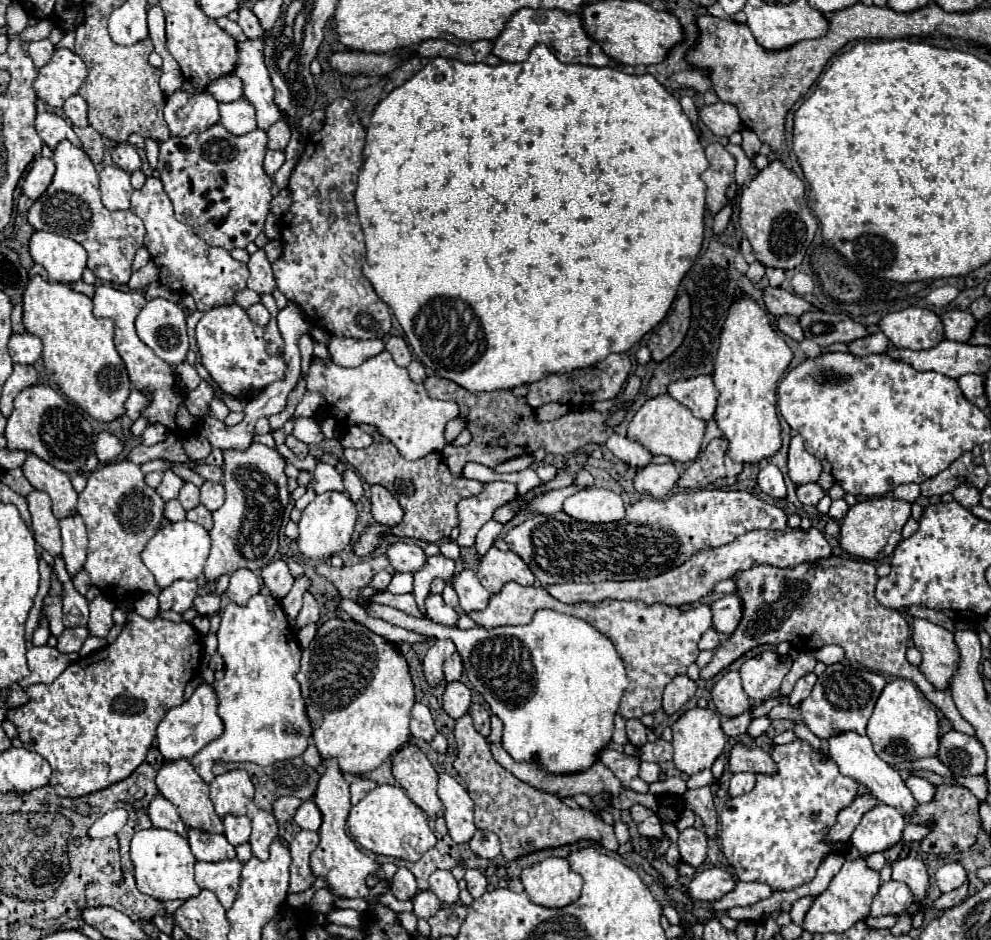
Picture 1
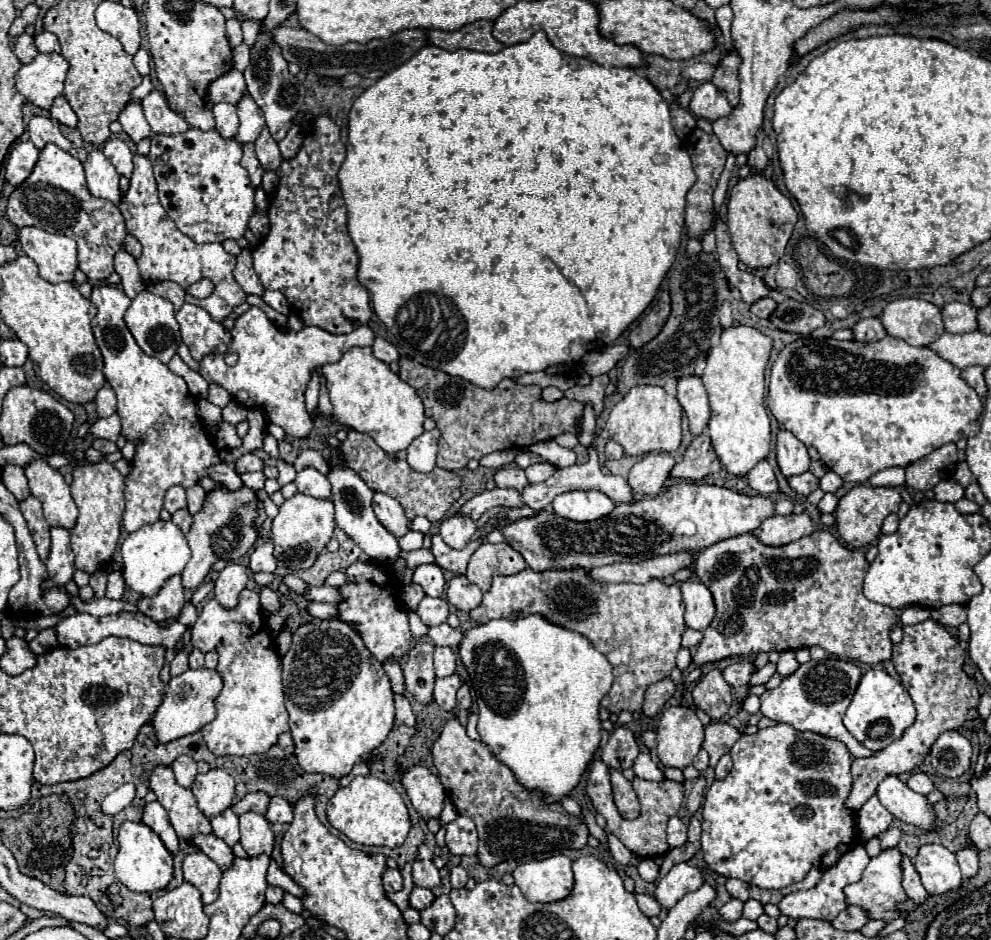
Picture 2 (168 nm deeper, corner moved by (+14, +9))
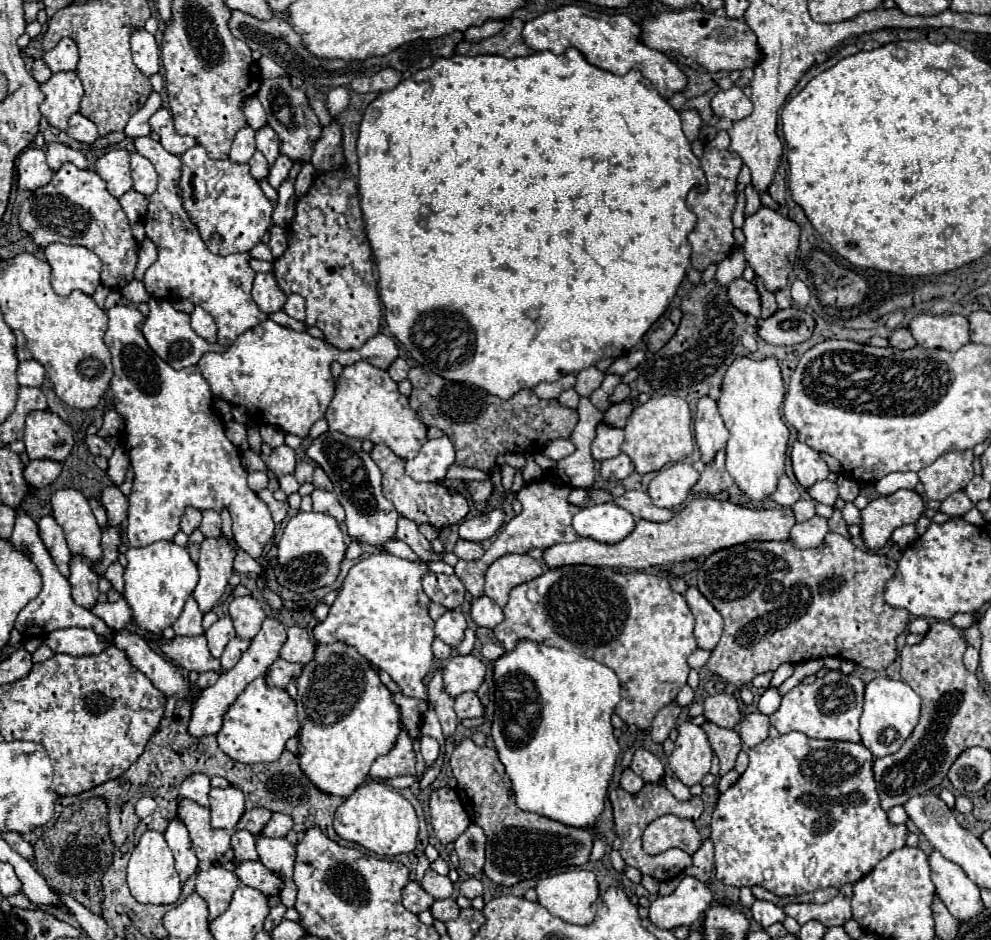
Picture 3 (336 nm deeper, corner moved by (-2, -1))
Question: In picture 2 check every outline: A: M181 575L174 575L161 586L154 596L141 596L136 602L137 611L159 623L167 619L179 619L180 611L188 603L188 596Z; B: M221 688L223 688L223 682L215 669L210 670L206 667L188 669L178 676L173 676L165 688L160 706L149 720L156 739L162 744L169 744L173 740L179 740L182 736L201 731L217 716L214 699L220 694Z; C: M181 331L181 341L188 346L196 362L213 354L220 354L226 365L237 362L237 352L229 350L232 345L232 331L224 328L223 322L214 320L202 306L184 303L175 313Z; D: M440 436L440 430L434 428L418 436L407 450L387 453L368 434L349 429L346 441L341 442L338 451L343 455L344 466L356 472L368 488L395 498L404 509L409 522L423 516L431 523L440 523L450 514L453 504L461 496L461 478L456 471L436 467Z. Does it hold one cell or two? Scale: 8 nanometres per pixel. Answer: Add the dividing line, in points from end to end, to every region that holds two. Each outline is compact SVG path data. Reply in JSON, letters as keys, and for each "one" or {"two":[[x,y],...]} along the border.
{"A":"one","B":"one","C":"one","D":{"two":[[407,450],[407,463],[413,469],[426,472],[435,467]]}}

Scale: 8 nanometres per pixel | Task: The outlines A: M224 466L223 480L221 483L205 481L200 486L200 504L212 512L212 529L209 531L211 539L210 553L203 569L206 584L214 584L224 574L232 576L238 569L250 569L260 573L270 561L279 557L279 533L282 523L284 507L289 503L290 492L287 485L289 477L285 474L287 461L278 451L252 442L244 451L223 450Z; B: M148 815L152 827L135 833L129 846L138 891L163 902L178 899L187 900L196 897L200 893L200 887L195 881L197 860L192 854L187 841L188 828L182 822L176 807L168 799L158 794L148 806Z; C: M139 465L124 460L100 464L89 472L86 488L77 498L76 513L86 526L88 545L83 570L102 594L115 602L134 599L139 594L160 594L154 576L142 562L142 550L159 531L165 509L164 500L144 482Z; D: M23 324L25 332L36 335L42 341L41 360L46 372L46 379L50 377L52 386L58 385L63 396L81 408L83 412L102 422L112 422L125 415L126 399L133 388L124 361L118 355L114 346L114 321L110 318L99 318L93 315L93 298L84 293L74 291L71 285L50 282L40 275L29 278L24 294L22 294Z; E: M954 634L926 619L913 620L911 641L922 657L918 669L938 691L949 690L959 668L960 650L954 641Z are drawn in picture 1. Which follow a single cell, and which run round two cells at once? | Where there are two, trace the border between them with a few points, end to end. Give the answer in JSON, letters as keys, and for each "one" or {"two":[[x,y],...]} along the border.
{"A":{"two":[[222,483],[224,490],[223,502],[212,512]]},"B":{"two":[[152,826],[173,830],[186,839]]},"C":"one","D":"one","E":"one"}

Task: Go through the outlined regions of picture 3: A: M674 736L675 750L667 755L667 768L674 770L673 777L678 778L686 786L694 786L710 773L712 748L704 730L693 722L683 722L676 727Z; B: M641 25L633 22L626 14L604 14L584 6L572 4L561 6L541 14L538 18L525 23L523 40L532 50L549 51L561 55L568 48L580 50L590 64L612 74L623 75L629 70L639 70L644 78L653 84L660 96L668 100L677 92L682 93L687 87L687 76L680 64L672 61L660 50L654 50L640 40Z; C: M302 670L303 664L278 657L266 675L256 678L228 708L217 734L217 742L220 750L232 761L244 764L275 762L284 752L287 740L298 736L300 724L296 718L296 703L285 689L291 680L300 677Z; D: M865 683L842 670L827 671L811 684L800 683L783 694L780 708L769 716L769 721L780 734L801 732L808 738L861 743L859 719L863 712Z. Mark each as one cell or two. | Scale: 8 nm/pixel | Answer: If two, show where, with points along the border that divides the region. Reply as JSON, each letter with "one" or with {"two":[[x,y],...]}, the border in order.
{"A":"one","B":"one","C":{"two":[[264,675],[263,678],[268,686],[284,689]]},"D":"one"}

